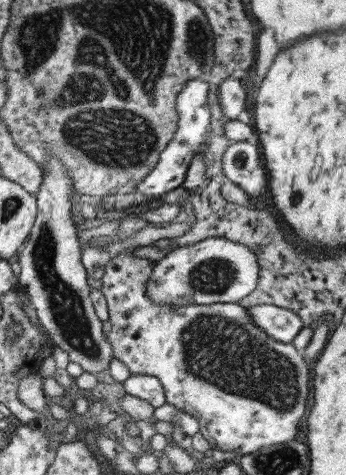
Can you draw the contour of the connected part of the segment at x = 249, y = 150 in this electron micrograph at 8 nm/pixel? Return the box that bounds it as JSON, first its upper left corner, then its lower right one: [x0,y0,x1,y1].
[221,142,270,199]

